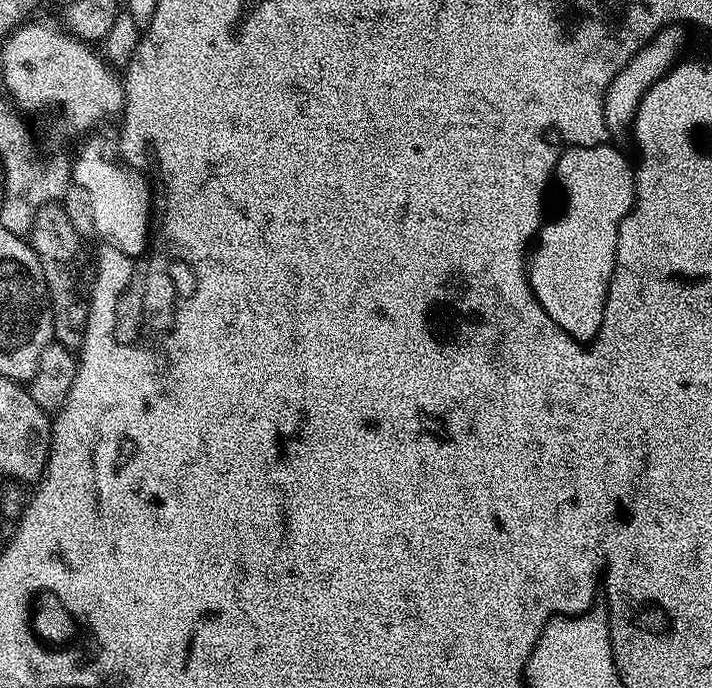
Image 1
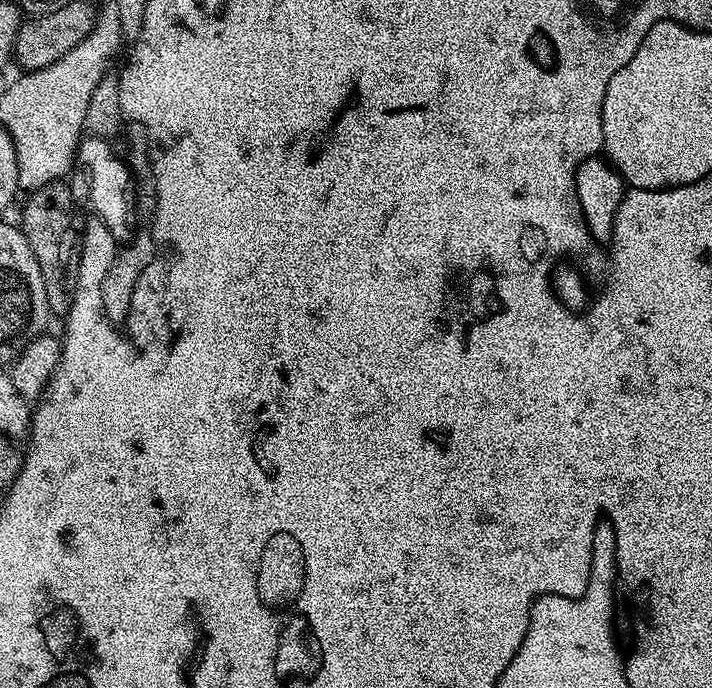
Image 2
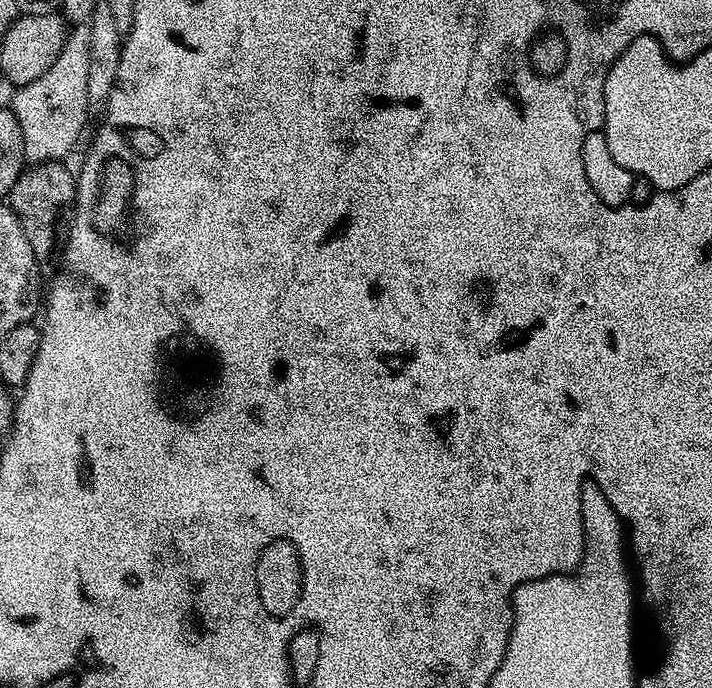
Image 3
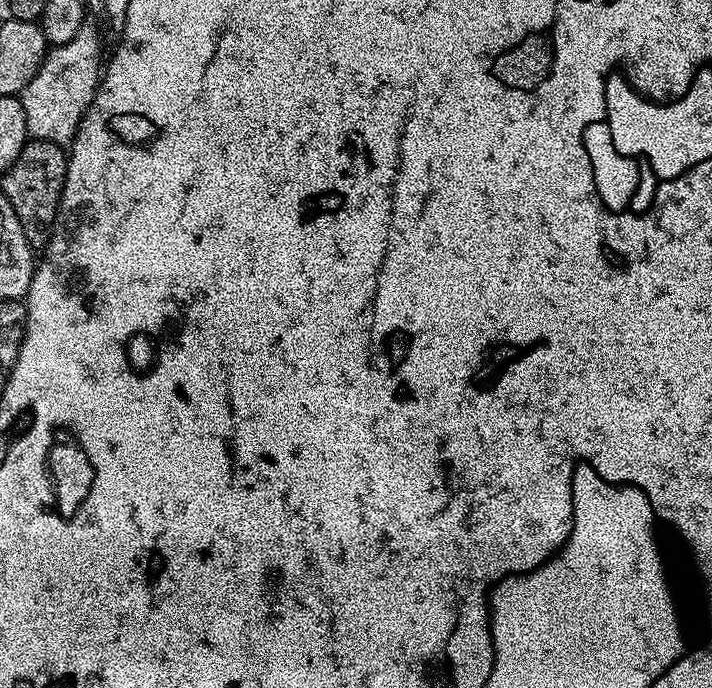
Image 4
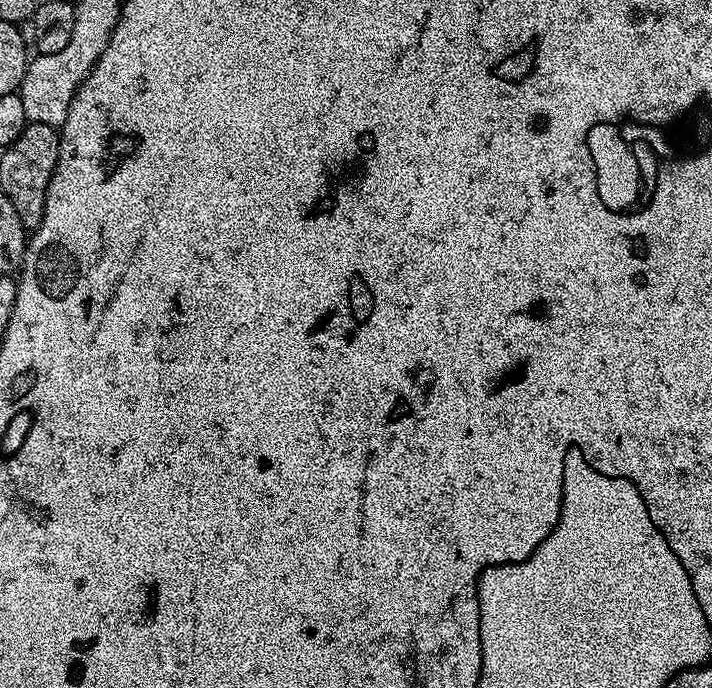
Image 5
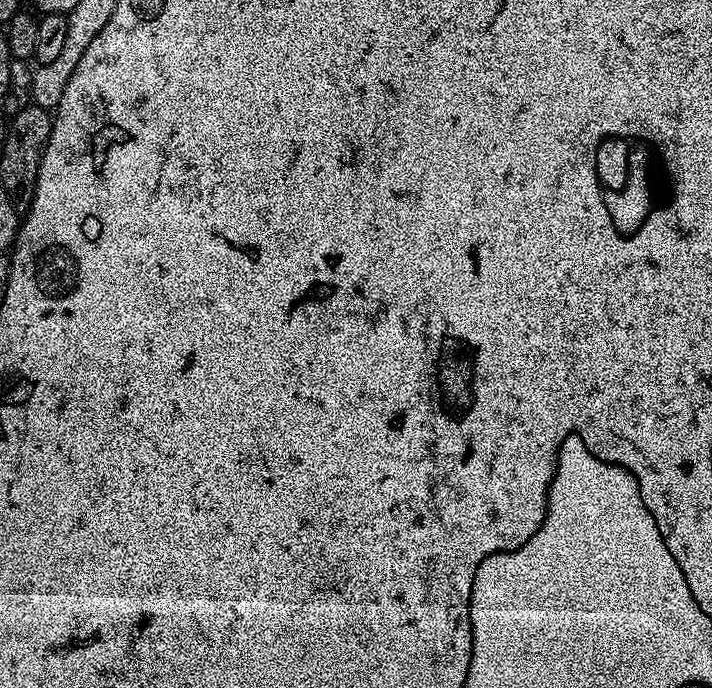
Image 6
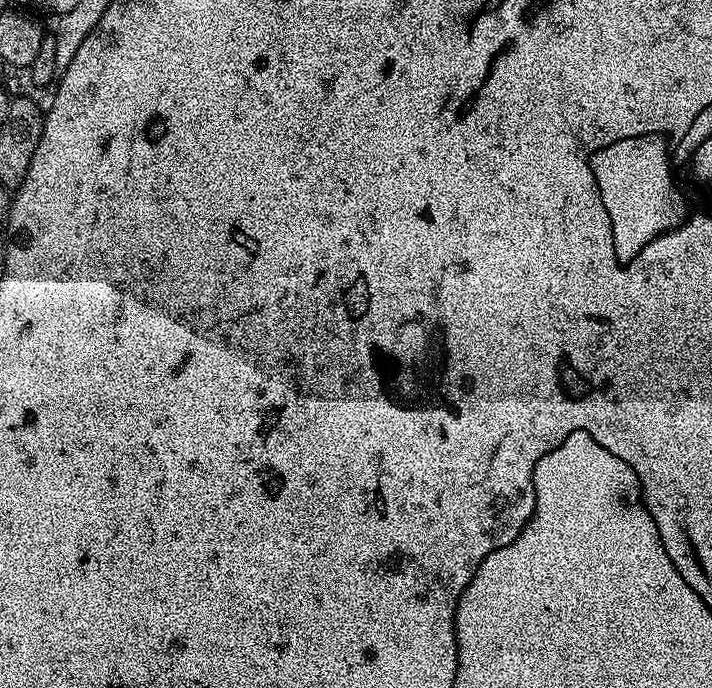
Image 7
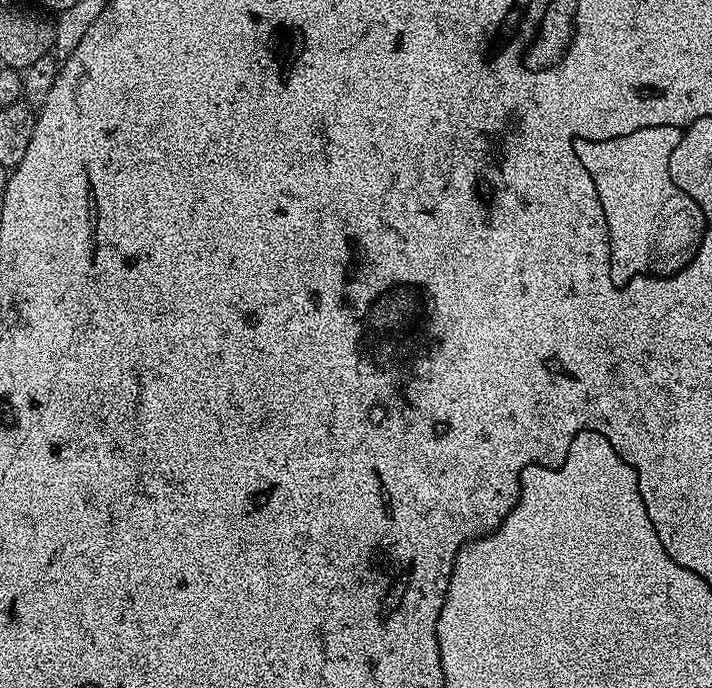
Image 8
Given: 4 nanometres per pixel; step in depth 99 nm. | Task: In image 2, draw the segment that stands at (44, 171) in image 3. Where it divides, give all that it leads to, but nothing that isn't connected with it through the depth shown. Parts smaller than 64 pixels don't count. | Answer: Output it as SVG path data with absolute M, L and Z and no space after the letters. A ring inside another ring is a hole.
M57 182L37 188L27 197L24 204L24 217L18 220L34 258L42 270L42 282L46 286L48 311L53 317L67 317L76 287L76 275L80 269L80 246L82 228L76 225L76 200L67 188L67 183Z

